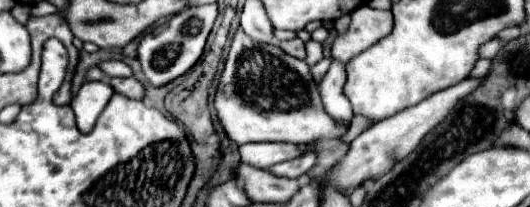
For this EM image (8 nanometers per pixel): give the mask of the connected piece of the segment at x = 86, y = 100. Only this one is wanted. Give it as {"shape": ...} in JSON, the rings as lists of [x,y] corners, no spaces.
{"shape":[[[85,82],[83,84],[70,103],[77,116],[77,128],[81,132],[89,132],[93,128],[97,116],[103,112],[113,92],[115,90],[107,82]]]}

